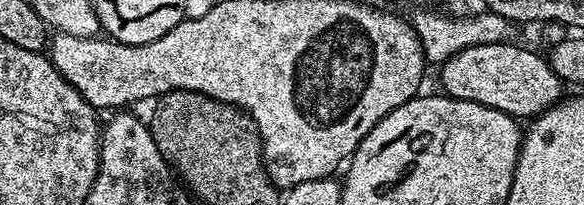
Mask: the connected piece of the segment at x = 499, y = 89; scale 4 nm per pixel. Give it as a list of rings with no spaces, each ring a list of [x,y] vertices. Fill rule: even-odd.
[[[508,42],[491,45],[475,45],[470,48],[460,50],[455,53],[444,64],[440,65],[441,84],[444,95],[451,98],[459,98],[467,102],[479,102],[483,106],[491,106],[500,112],[514,118],[532,118],[538,116],[540,112],[548,110],[552,104],[562,99],[563,83],[556,76],[555,70],[549,65],[548,59],[544,55],[532,52],[529,48],[520,48],[516,42]]]

